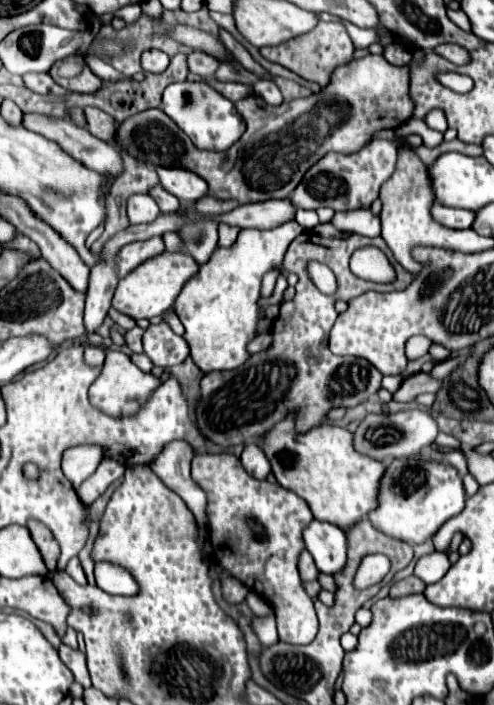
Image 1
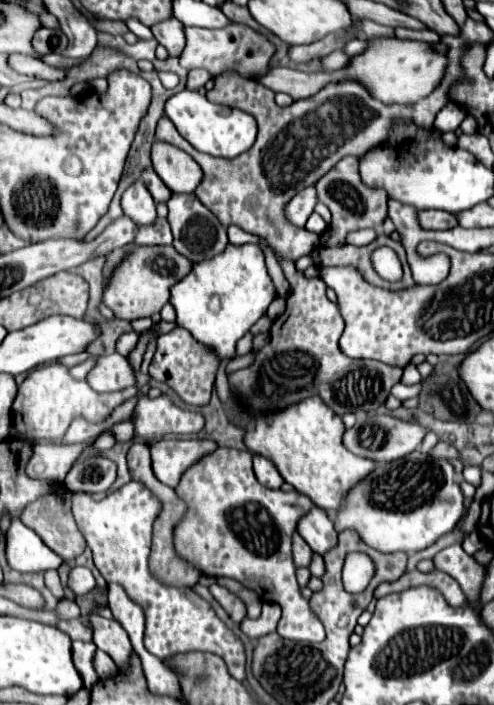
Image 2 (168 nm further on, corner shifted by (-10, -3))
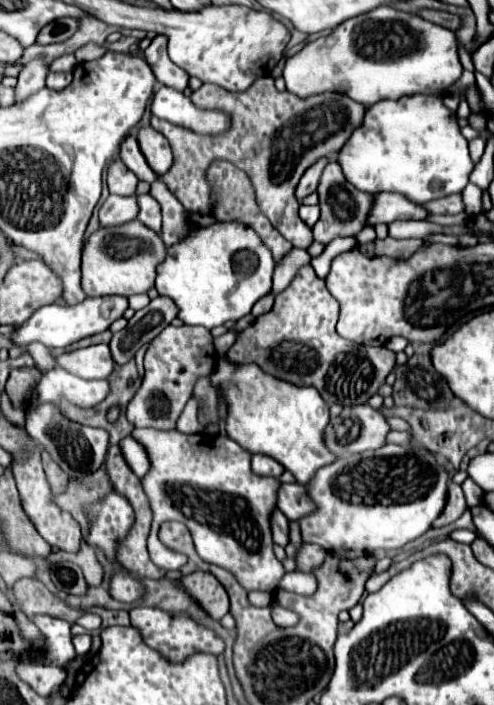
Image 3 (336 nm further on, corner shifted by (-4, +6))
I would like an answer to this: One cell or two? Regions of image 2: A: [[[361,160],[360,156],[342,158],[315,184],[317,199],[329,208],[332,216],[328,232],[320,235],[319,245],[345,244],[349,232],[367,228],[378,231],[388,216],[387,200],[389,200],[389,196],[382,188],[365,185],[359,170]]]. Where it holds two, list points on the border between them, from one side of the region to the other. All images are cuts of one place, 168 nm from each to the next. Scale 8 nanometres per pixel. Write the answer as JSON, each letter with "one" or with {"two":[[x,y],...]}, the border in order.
{"A":"one"}

